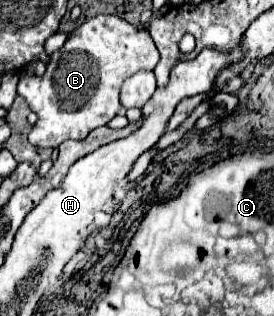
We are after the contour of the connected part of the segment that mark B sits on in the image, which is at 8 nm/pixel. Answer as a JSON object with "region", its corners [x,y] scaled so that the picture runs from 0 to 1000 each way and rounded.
{"region":[[[350,51],[307,70],[292,89],[277,89],[277,108],[212,165],[190,171],[168,234],[153,247],[124,253],[124,241],[102,228],[73,234],[66,297],[102,316],[109,348],[139,361],[139,386],[117,399],[102,449],[131,468],[212,468],[234,443],[307,443],[328,411],[394,392],[431,361],[431,291],[445,259],[511,222],[562,222],[569,196],[577,158],[555,139],[540,101],[496,95],[474,70],[431,51]]]}

